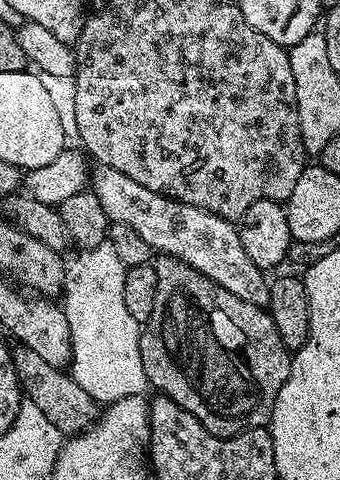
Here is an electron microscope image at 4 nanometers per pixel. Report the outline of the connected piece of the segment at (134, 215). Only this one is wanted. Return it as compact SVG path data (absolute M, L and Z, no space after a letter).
M102 166L96 169L90 177L89 188L95 193L97 202L101 202L111 224L130 226L144 242L149 242L156 253L185 261L193 266L193 270L205 274L205 278L217 282L217 286L229 290L229 294L237 294L237 298L266 309L269 302L268 277L263 277L266 276L264 269L258 268L249 259L249 254L245 254L238 227L232 221L149 190L149 186L133 182L133 178L121 174L121 170Z

